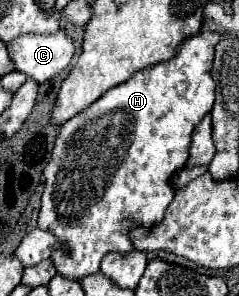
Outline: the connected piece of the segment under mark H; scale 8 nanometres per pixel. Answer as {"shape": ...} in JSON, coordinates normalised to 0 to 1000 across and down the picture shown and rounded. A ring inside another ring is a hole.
{"shape":[[[845,98],[770,132],[736,186],[686,213],[577,240],[527,280],[444,307],[427,334],[276,409],[226,483],[218,530],[184,564],[184,645],[159,726],[159,767],[234,794],[268,841],[218,855],[218,889],[251,929],[285,943],[343,943],[418,916],[418,882],[444,855],[561,848],[544,787],[569,767],[628,780],[678,753],[695,699],[728,666],[711,605],[778,557],[803,436],[879,382],[895,355],[895,274],[879,260],[895,152],[921,118]]]}

